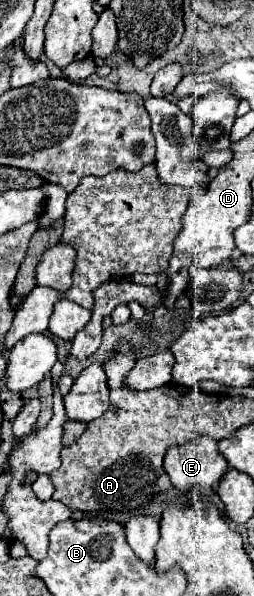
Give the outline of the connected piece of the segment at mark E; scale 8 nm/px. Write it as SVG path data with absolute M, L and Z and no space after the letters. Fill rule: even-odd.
M198 435L196 439L184 443L184 445L174 445L166 451L164 457L164 469L172 481L172 485L178 491L190 491L190 489L200 489L204 493L208 493L212 487L218 485L220 477L228 471L228 463L226 459L220 455L218 451L218 441L212 437L204 437Z

